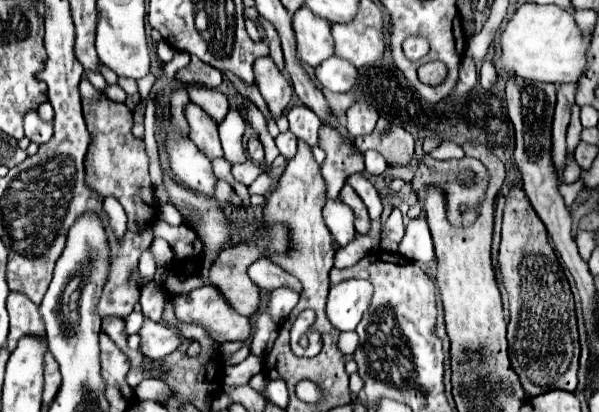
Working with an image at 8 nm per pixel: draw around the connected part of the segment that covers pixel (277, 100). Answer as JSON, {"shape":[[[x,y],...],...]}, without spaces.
{"shape":[[[260,57],[254,61],[254,77],[256,87],[268,105],[270,117],[276,121],[284,115],[284,109],[292,99],[292,85],[282,77],[270,57]]]}

